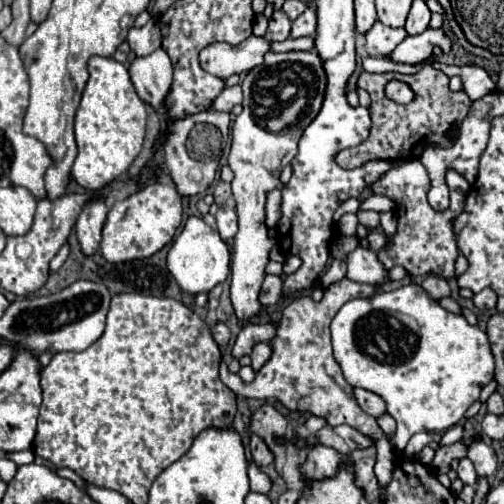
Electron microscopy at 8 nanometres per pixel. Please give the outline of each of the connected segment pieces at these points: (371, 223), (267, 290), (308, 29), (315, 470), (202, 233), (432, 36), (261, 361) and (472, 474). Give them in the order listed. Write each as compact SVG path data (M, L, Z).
M359 210L357 217L359 224L365 226L368 229L374 229L380 225L380 215L376 211Z
M265 275L263 281L263 289L261 289L261 303L267 305L275 305L283 295L283 279L279 275Z
M305 9L305 13L301 13L291 27L291 37L299 39L299 37L307 37L307 35L315 35L317 29L317 13L313 9Z
M315 445L307 457L307 463L301 467L303 475L307 479L323 479L335 475L337 467L343 463L345 457L341 457L335 449L325 445Z
M189 217L179 237L173 241L167 253L167 269L177 279L179 287L187 293L209 293L215 285L223 283L229 275L231 253L221 235L211 229L201 217Z
M425 29L419 35L407 37L403 43L397 45L397 49L391 53L391 59L395 63L421 63L433 57L433 47L441 47L443 53L451 51L451 39L445 35L443 29Z
M257 343L251 351L251 367L255 371L259 371L273 355L273 349L271 349L271 343Z
M463 457L463 459L459 461L457 475L459 475L459 479L461 479L463 483L467 483L467 485L475 485L475 483L477 483L477 471L475 471L475 465L473 465L471 459L467 459L467 457Z

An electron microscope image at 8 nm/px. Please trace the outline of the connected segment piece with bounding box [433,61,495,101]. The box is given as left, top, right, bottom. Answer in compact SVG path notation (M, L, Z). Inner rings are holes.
M433 61L433 67L443 69L449 77L461 77L463 89L472 101L480 99L486 94L493 93L493 91L495 91L495 83L491 81L489 73L479 66L441 65L441 63Z

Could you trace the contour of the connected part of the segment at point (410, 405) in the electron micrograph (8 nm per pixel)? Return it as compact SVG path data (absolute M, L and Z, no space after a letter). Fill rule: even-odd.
M405 285L397 291L381 291L371 299L347 301L331 323L333 355L339 361L345 379L353 387L377 393L387 403L387 413L397 421L395 435L389 437L393 449L403 451L411 435L419 431L447 431L457 425L481 389L495 375L495 361L487 333L469 325L463 315L443 309L427 295L421 285Z

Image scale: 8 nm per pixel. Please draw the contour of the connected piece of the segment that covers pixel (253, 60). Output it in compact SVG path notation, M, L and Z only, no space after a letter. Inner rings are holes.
M251 35L239 45L211 43L201 51L199 61L207 73L227 79L235 73L249 73L253 67L261 65L267 51L271 51L269 41L265 37Z

